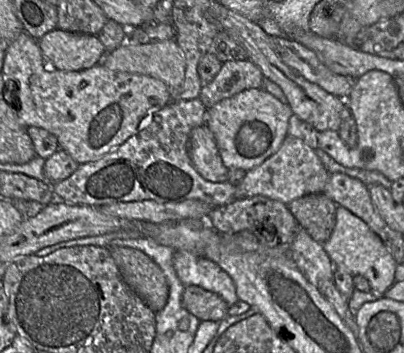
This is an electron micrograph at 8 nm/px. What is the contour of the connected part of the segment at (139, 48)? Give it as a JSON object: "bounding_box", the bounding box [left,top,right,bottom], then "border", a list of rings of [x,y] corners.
{"bounding_box":[101,38,185,99],"border":[[[175,38],[151,43],[139,43],[127,40],[111,52],[107,52],[101,63],[108,69],[148,75],[162,80],[171,90],[173,99],[184,82],[185,58]]]}

